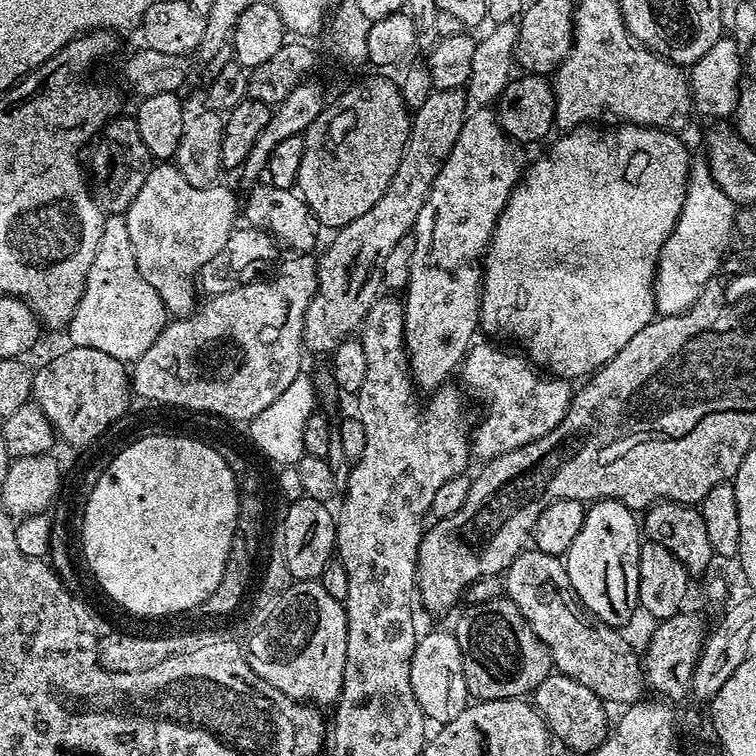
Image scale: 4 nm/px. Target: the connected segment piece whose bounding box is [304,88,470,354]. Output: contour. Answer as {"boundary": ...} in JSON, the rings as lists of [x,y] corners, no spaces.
{"boundary":[[[458,88],[433,90],[430,98],[414,109],[406,150],[390,186],[386,186],[386,194],[382,194],[362,218],[354,218],[354,222],[339,229],[329,242],[324,257],[319,257],[318,286],[304,319],[304,348],[307,351],[330,354],[364,323],[366,314],[384,288],[386,258],[390,250],[394,250],[398,242],[409,239],[415,229],[418,214],[422,214],[422,206],[434,186],[434,178],[438,178],[438,170],[442,170],[450,150],[454,150],[454,142],[458,142],[458,133],[462,131],[462,122],[469,111],[469,98]]]}

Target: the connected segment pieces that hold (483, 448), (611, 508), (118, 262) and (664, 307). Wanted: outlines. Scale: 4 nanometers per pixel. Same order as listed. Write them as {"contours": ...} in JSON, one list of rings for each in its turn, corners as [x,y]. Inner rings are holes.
{"contours":[[[[473,343],[462,365],[465,378],[484,395],[484,417],[480,424],[478,420],[472,434],[472,455],[480,462],[518,450],[550,434],[566,418],[574,395],[569,381],[545,374],[519,351],[507,352],[504,349],[507,347],[492,344]]],[[[598,500],[585,511],[582,530],[566,553],[566,567],[576,597],[592,615],[615,629],[638,612],[641,543],[637,513],[620,500]]],[[[108,214],[104,217],[102,238],[90,266],[88,284],[72,315],[66,335],[77,348],[102,350],[110,358],[135,361],[154,346],[158,334],[170,323],[170,313],[162,298],[142,278],[134,258],[134,246],[130,246],[130,230],[126,230],[123,214]]],[[[693,159],[688,170],[688,190],[682,202],[682,214],[666,238],[656,269],[656,311],[660,316],[680,316],[702,294],[706,282],[717,275],[720,263],[736,232],[737,204],[714,182],[707,159]]]]}

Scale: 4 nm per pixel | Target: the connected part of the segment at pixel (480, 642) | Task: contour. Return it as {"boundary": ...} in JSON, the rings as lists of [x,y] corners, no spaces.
{"boundary":[[[507,598],[474,604],[457,622],[454,635],[462,650],[469,697],[482,700],[514,700],[535,693],[546,677],[553,675],[554,665],[548,647],[530,630],[518,606]]]}

